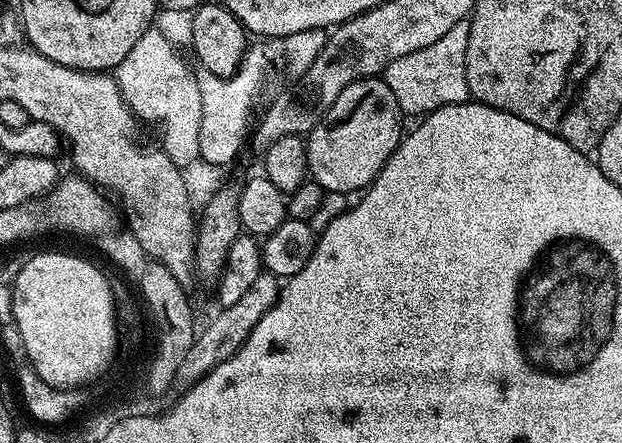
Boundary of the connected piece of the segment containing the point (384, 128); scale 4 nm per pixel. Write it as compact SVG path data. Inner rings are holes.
M367 77L361 81L350 83L320 122L307 134L308 172L311 180L321 186L324 193L340 192L347 195L359 194L367 190L372 181L380 174L382 167L390 159L390 155L400 146L402 114L398 107L398 99L394 99L394 91L380 77Z

